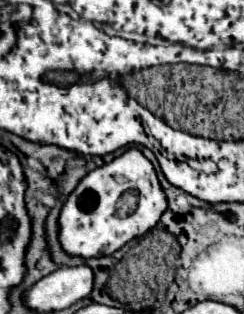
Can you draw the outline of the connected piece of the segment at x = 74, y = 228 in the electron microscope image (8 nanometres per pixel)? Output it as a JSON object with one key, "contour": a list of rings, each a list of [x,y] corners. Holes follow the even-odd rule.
{"contour":[[[130,148],[112,162],[88,172],[78,182],[78,186],[68,194],[58,218],[60,224],[58,240],[70,256],[80,256],[80,258],[108,256],[114,254],[132,238],[138,238],[146,234],[150,228],[154,228],[166,208],[168,208],[166,196],[160,188],[154,166],[150,164],[148,158],[144,158],[144,154],[138,148]],[[126,190],[138,190],[140,204],[136,212],[130,214],[128,218],[116,218],[114,204]]]}

